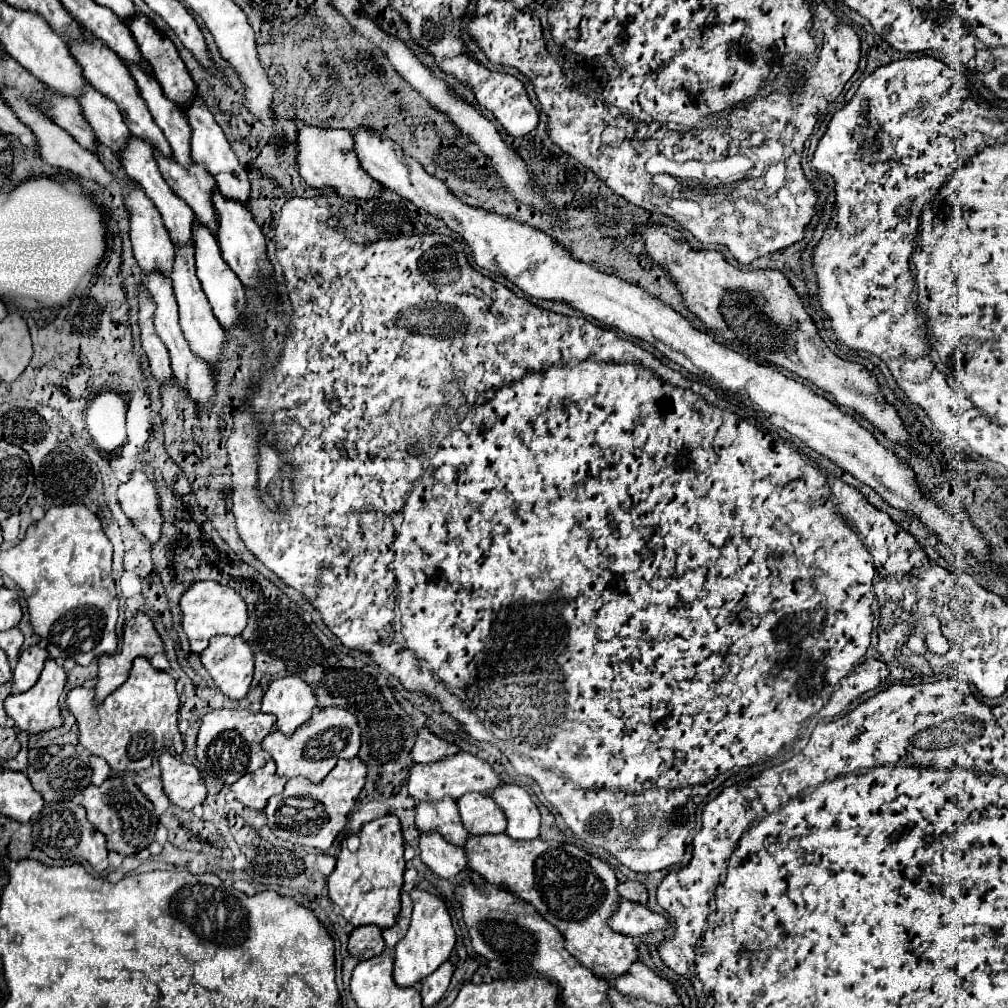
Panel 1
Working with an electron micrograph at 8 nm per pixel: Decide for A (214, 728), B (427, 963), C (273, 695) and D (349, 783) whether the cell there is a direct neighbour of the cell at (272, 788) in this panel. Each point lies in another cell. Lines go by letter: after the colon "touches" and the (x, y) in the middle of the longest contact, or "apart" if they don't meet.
A: touches (250, 773)
B: apart
C: apart
D: touches (275, 794)

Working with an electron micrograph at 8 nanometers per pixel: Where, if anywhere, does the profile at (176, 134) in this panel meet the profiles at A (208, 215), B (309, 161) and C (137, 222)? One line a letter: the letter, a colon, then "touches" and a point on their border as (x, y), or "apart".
A: touches (182, 165)
B: apart
C: apart

